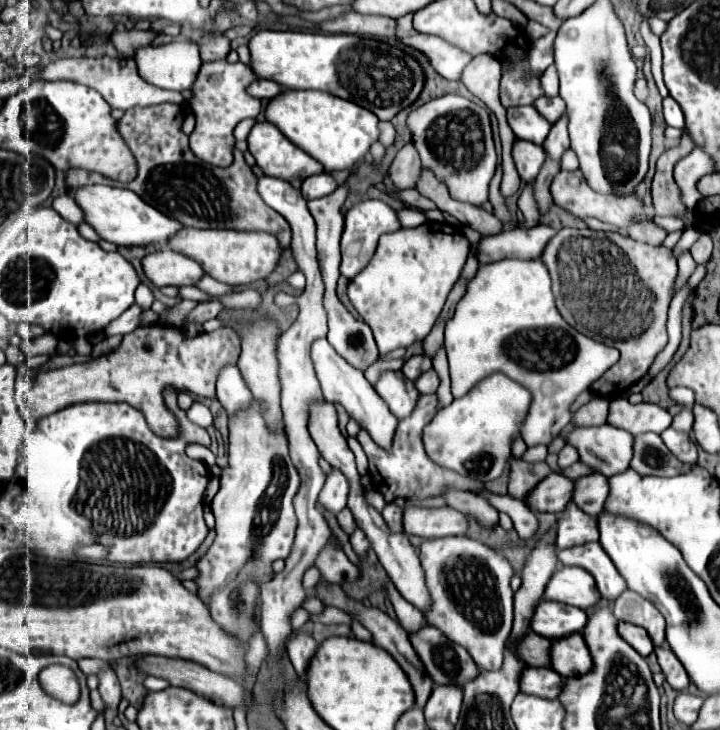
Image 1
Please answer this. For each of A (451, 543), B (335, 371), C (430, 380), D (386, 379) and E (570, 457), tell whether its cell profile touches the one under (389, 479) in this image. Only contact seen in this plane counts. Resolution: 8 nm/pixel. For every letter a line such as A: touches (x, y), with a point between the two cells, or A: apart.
A: apart
B: touches (376, 443)
C: touches (428, 393)
D: touches (412, 411)
E: apart

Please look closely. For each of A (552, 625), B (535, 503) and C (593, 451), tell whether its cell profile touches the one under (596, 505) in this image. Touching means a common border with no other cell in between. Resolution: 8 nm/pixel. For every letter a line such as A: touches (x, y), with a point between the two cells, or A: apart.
A: apart
B: touches (572, 490)
C: touches (601, 474)

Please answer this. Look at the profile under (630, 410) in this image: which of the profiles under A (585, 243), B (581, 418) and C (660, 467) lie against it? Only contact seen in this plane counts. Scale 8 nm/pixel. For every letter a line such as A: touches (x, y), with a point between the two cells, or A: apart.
A: touches (618, 397)
B: touches (608, 411)
C: touches (647, 432)

